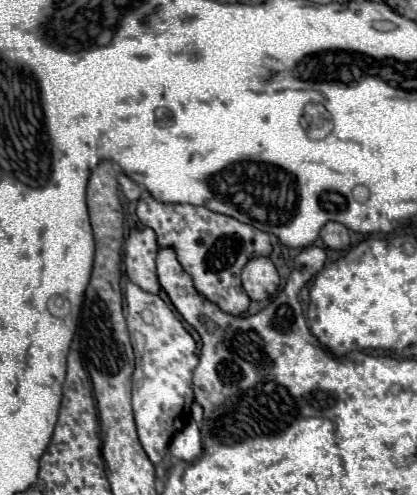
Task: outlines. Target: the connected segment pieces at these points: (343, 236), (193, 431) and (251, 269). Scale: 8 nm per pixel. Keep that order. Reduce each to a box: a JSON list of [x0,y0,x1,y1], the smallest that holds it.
[[320,223,350,249],[168,421,202,461],[242,257,278,301]]

